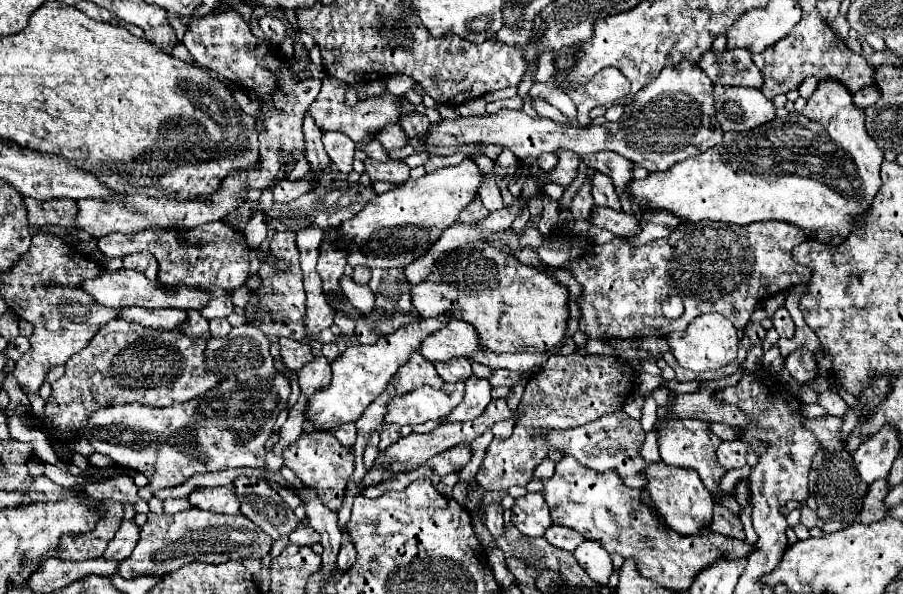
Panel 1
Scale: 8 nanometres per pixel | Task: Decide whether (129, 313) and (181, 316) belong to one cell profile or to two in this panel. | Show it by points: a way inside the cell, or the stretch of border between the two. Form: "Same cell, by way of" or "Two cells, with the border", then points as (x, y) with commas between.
Same cell, by way of (155, 319)

